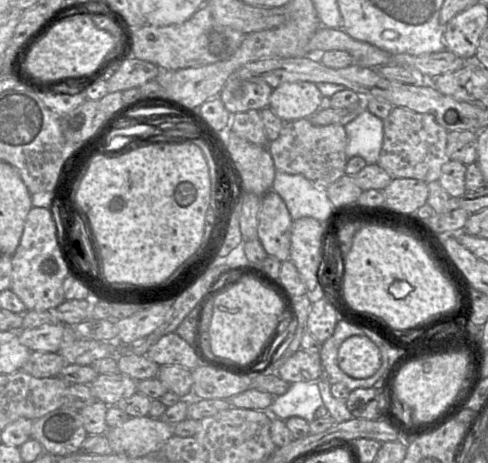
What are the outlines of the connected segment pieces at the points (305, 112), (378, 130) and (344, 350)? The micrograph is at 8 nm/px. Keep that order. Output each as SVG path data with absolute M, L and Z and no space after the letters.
M312 82L284 83L273 89L269 107L283 121L312 117L321 107L322 94Z
M367 109L344 126L347 161L360 156L366 164L377 164L383 144L383 120Z
M353 335L340 345L337 363L347 376L353 379L366 379L380 368L381 353L367 336Z

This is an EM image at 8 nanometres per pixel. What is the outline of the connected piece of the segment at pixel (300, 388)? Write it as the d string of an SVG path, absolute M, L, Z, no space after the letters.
M317 382L291 383L285 394L274 397L268 412L284 421L290 417L300 417L308 423L312 422L315 411L323 405Z

